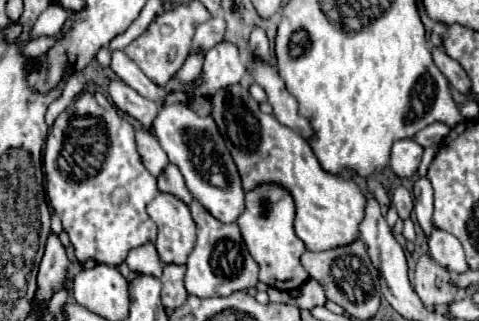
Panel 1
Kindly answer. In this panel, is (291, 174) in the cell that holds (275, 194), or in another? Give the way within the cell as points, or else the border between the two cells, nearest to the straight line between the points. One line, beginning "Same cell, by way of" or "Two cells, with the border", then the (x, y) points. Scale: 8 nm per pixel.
Two cells, with the border (245, 191), (253, 190), (258, 184), (263, 183), (281, 184), (284, 188), (287, 188), (294, 197), (295, 202), (293, 227), (296, 236), (303, 242)

